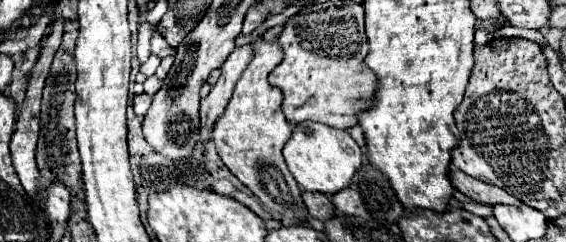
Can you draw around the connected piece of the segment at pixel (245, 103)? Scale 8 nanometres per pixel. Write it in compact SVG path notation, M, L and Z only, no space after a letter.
M276 41L258 43L258 51L254 53L254 59L238 79L224 115L214 125L212 139L224 165L260 199L264 209L278 213L286 219L306 223L310 213L302 201L302 191L282 157L282 147L292 135L292 125L286 121L280 109L282 91L266 81L268 73L280 61L282 51L278 51Z

